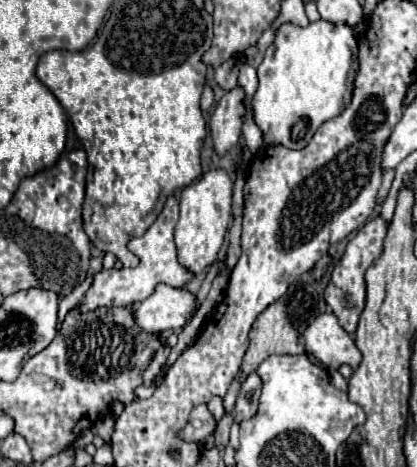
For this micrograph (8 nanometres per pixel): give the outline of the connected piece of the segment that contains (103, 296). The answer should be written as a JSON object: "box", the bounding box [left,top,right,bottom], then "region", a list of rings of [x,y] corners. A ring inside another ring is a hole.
{"box":[79,197,195,311],"region":[[[169,197],[163,211],[157,215],[155,223],[145,231],[141,237],[133,237],[129,243],[129,249],[135,251],[135,255],[141,259],[139,267],[135,269],[103,269],[95,275],[91,289],[87,291],[85,299],[79,303],[81,311],[93,311],[97,307],[121,307],[121,305],[131,305],[147,299],[159,283],[167,283],[171,287],[183,287],[187,285],[195,275],[185,269],[179,259],[177,259],[177,247],[173,243],[173,229],[179,219],[179,203],[175,197]]]}

